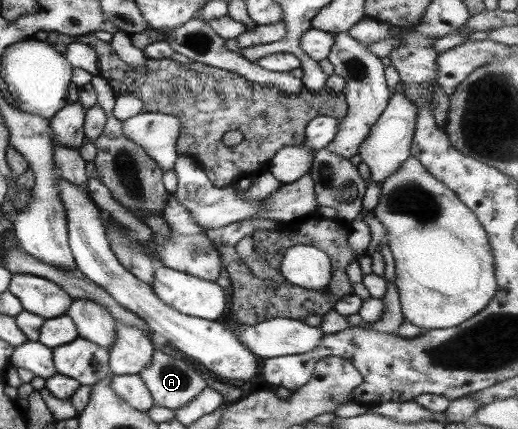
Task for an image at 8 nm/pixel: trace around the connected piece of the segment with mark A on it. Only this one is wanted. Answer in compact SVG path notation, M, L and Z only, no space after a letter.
M158 349L139 375L146 383L155 406L169 412L187 406L208 386L206 380L188 364Z

